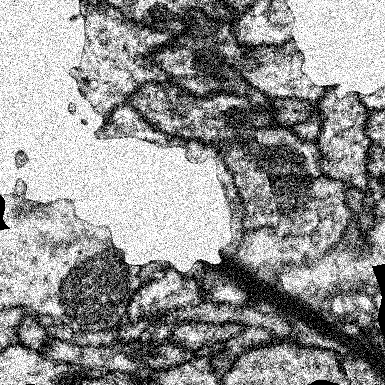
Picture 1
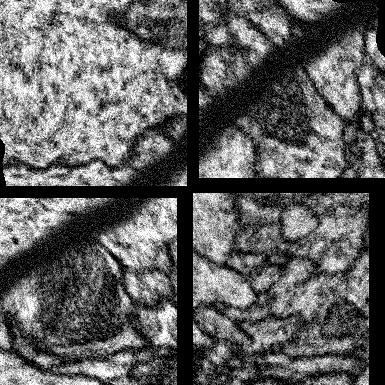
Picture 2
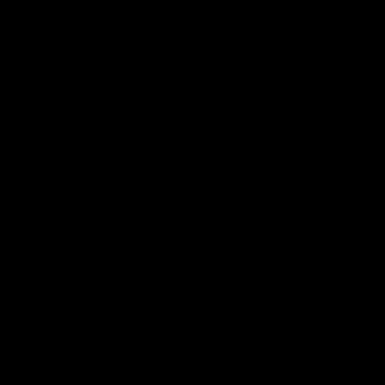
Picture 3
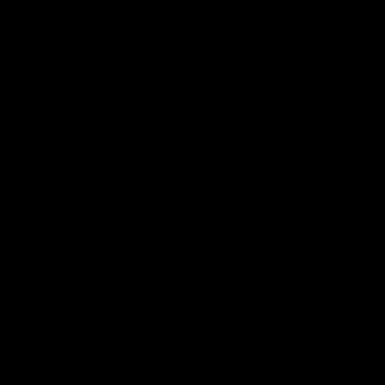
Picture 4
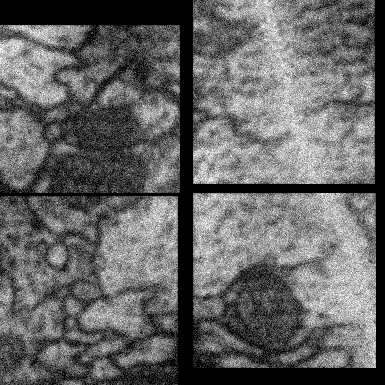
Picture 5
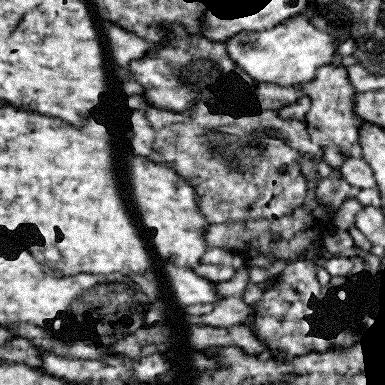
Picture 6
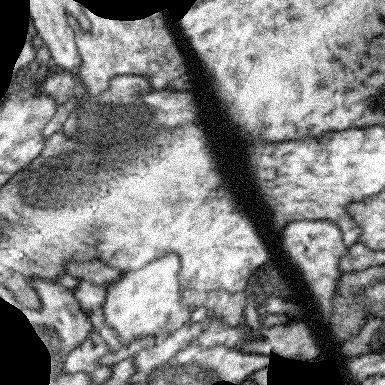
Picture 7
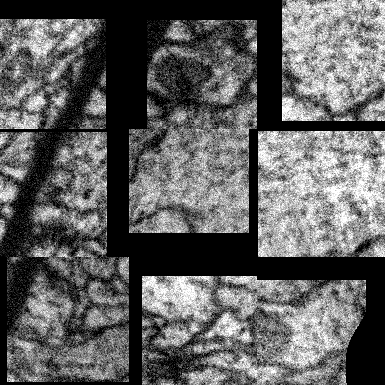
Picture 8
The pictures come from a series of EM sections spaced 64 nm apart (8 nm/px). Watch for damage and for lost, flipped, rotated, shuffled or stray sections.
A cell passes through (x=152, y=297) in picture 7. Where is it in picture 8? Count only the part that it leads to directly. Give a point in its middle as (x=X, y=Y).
(x=185, y=289)

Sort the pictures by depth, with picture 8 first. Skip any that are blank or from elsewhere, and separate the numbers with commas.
8, 6, 1, 2, 5, 7

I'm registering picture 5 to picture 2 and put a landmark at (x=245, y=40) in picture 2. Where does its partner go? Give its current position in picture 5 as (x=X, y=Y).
(x=141, y=77)

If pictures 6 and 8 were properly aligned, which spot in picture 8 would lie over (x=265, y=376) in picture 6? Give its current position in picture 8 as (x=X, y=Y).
(x=67, y=361)

